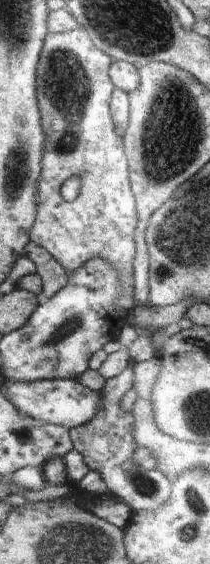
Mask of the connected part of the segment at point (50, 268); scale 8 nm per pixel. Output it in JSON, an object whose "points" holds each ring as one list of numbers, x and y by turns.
{"points":[[29,241,29,244,25,246,24,255,33,261,36,272,41,277,43,298,51,298,67,284,68,276,65,269,45,248,41,248,34,242]]}

